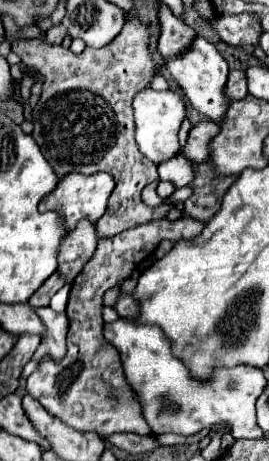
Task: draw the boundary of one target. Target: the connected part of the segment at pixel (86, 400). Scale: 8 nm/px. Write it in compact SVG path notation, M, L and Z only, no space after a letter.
M182 217L178 221L152 221L126 229L120 235L100 239L96 253L84 265L70 289L70 299L66 305L66 315L70 321L66 335L68 351L60 361L52 355L44 355L38 361L36 371L26 381L26 393L32 395L50 415L58 417L76 431L94 431L102 439L118 431L132 431L140 435L152 433L142 417L140 403L132 397L132 391L128 391L116 347L102 335L102 295L106 289L116 287L122 279L126 279L140 261L150 257L162 239L190 239L200 233L200 229L200 221Z

